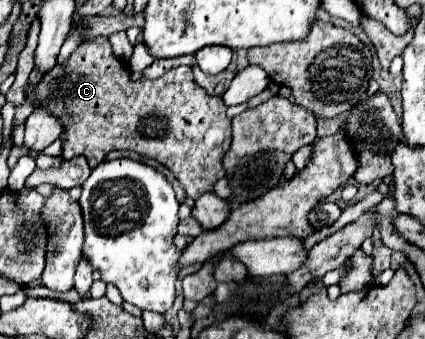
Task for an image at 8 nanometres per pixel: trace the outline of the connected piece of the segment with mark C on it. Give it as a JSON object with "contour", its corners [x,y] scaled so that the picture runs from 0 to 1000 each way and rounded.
{"contour":[[[235,106],[193,124],[151,195],[127,195],[85,254],[85,265],[61,265],[61,277],[80,277],[85,313],[108,319],[146,354],[151,472],[165,472],[174,460],[202,460],[207,484],[226,496],[264,442],[315,442],[386,484],[424,531],[428,555],[452,590],[461,590],[480,566],[504,566],[504,537],[532,519],[522,466],[536,448],[546,407],[541,348],[532,342],[536,313],[522,301],[522,289],[489,283],[456,242],[447,195],[405,201],[386,224],[360,236],[334,227],[325,242],[311,242],[306,201],[268,165],[254,112]]]}

